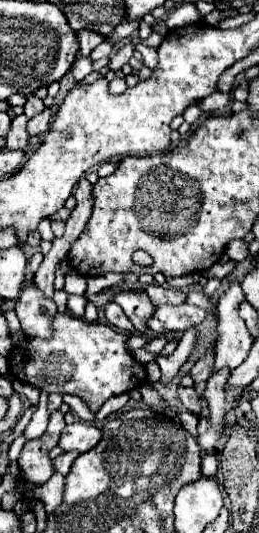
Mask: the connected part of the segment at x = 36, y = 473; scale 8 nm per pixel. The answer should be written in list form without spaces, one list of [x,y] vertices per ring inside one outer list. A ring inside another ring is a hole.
[[[55,411],[49,417],[49,427],[47,427],[45,435],[25,443],[25,447],[19,455],[19,465],[23,469],[23,479],[27,479],[35,485],[41,485],[43,481],[47,481],[55,473],[55,469],[51,465],[51,459],[49,459],[49,451],[57,445],[63,427],[65,427],[63,413]]]

